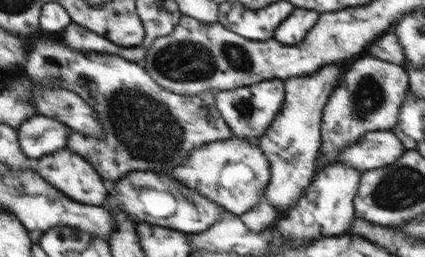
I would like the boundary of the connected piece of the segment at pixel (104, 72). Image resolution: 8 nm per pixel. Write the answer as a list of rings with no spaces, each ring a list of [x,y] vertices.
[[[44,36],[35,37],[33,50],[25,65],[26,73],[38,82],[49,82],[52,87],[61,87],[78,92],[80,96],[98,113],[106,129],[100,137],[83,136],[72,132],[66,147],[79,152],[95,171],[105,179],[119,179],[129,171],[163,171],[163,167],[181,166],[190,157],[192,151],[203,145],[219,140],[230,140],[234,137],[229,124],[223,120],[218,111],[217,92],[211,89],[199,95],[179,95],[167,91],[159,84],[148,70],[138,62],[95,52],[80,52],[69,47],[61,40]]]

